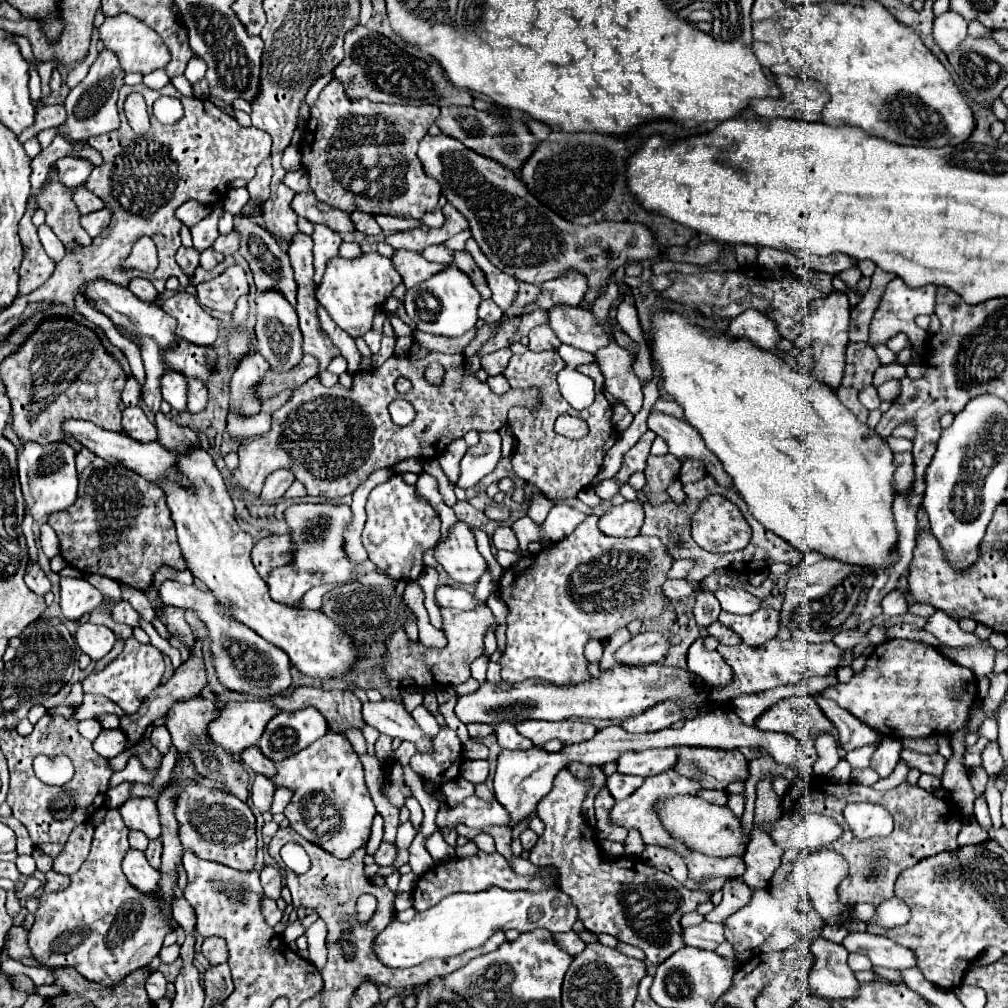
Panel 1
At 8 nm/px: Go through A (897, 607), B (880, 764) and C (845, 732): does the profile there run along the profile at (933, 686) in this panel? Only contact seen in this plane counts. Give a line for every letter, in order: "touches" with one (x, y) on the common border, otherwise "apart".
A: apart
B: touches (892, 738)
C: touches (849, 712)

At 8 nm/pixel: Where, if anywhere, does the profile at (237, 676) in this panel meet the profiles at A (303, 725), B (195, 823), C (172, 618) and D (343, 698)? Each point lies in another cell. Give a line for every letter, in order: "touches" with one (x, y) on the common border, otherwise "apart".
A: apart
B: apart
C: touches (176, 606)
D: touches (275, 696)

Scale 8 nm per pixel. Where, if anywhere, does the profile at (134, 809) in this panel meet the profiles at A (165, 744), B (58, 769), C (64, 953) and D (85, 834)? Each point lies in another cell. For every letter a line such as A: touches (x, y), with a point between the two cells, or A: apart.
A: apart
B: apart
C: touches (123, 820)
D: apart

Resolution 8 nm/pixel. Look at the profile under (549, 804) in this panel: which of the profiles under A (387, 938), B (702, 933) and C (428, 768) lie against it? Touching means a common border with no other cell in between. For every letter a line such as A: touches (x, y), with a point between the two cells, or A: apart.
A: touches (571, 901)
B: touches (681, 936)
C: apart

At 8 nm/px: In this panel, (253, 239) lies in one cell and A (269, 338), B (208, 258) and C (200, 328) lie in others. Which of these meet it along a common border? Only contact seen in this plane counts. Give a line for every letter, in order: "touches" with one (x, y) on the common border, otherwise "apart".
A: touches (279, 293)
B: apart
C: apart

